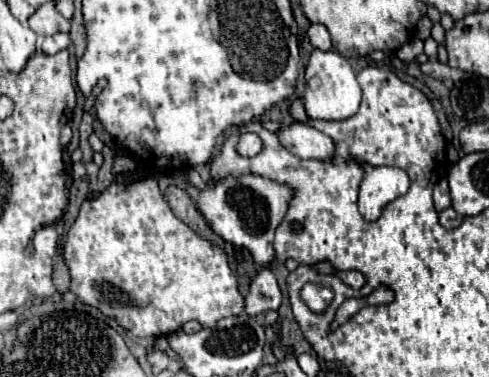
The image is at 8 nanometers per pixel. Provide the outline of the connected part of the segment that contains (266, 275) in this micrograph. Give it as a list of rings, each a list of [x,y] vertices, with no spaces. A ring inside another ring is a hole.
[[[264,267],[258,271],[258,277],[250,285],[250,293],[244,301],[244,313],[248,315],[262,315],[268,309],[278,309],[282,303],[282,293],[276,283],[274,273]]]

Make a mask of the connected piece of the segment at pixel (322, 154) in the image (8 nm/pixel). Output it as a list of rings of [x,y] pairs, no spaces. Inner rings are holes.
[[[304,123],[286,125],[278,131],[278,137],[280,137],[280,143],[290,153],[302,159],[332,161],[334,157],[334,141],[310,125],[304,125]]]

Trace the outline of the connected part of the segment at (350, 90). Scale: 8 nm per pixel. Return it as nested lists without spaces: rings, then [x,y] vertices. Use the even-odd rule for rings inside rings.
[[[314,49],[305,70],[305,80],[304,107],[310,119],[344,121],[358,111],[362,91],[350,63],[338,51]]]

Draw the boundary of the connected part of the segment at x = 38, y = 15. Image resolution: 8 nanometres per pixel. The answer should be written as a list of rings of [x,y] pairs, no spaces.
[[[48,3],[48,5],[42,5],[30,17],[30,29],[40,37],[48,37],[48,35],[54,35],[58,31],[68,33],[70,23],[64,17],[60,17],[60,13],[56,13],[56,7],[52,3]]]

